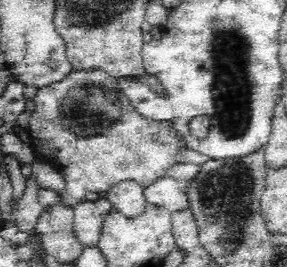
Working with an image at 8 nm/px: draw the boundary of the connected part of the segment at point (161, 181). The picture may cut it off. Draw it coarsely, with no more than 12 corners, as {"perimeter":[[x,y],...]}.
{"perimeter":[[161,176],[143,189],[146,204],[171,212],[189,204],[186,181]]}

